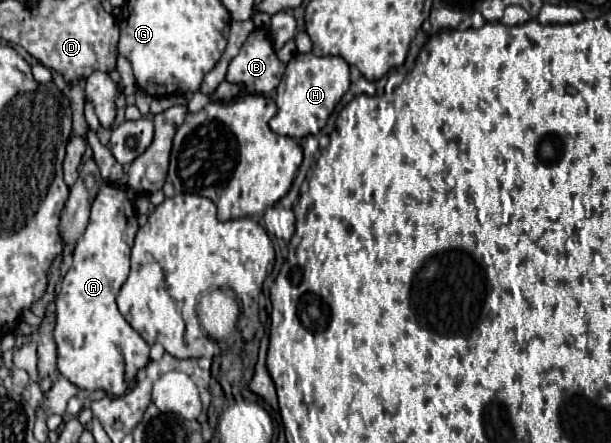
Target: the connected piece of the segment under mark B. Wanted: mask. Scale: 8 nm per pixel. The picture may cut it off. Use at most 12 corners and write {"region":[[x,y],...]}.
{"region":[[267,30],[231,60],[227,82],[269,94],[283,78]]}

